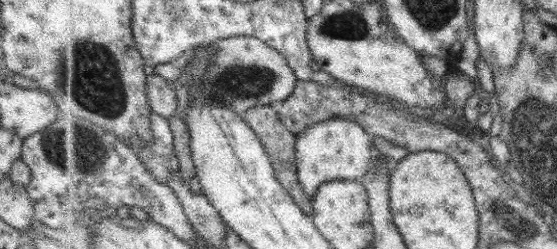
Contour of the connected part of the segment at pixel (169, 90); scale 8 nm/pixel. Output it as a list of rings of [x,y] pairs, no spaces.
[[[149,71],[147,96],[150,98],[154,113],[163,116],[168,121],[178,111],[178,97],[169,83],[161,76]]]

